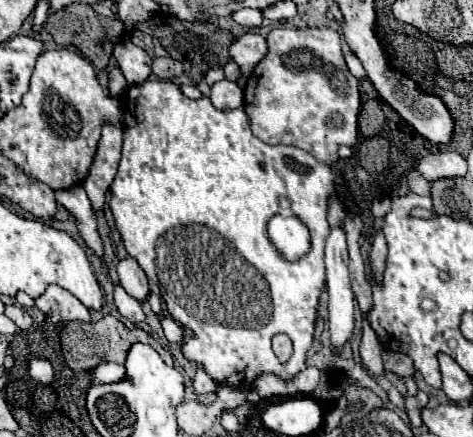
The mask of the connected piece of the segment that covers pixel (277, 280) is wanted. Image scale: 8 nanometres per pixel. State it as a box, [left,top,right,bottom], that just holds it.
[111,79,335,387]

